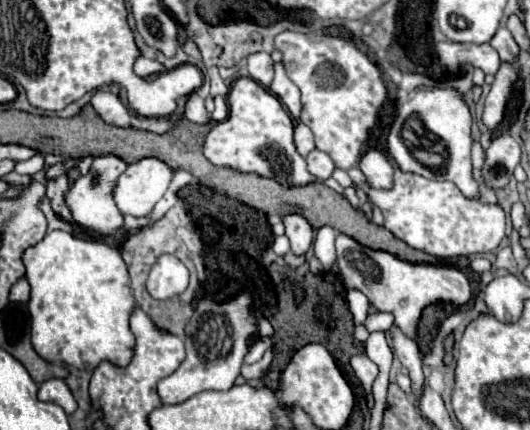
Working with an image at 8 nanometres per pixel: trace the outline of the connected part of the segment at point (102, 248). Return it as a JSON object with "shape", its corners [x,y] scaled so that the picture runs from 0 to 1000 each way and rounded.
{"shape":[[[100,535],[74,567],[43,591],[51,651],[58,660],[58,795],[66,819],[89,842],[123,842],[153,860],[179,860],[191,842],[236,856],[251,833],[251,772],[243,772],[243,740],[251,730],[255,693],[243,665],[243,633],[221,577],[183,558],[142,553],[126,540]]]}

